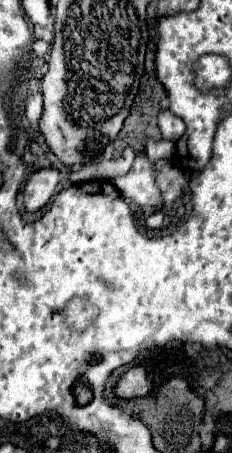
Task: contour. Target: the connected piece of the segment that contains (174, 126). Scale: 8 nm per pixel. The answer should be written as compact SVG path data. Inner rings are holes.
M163 110L159 114L159 128L165 140L177 142L185 132L185 122L179 116L175 116L171 110Z

